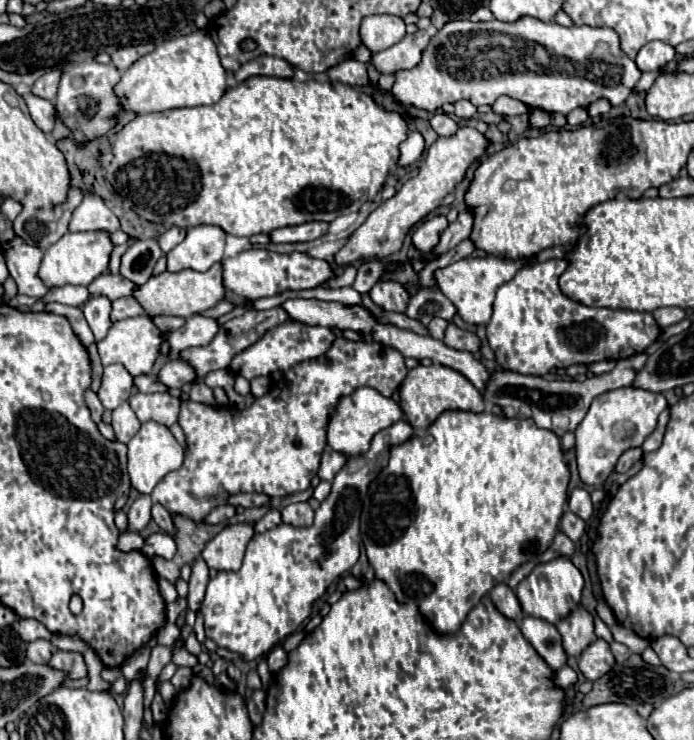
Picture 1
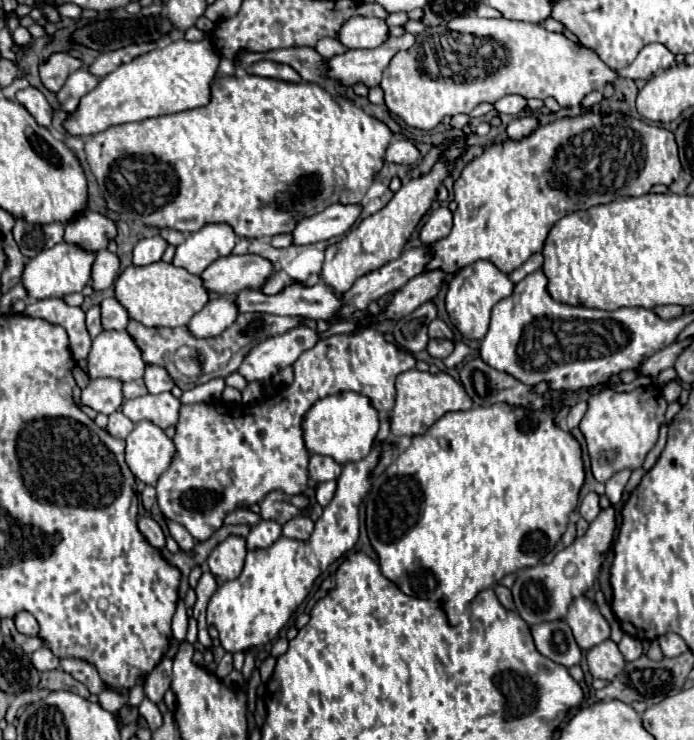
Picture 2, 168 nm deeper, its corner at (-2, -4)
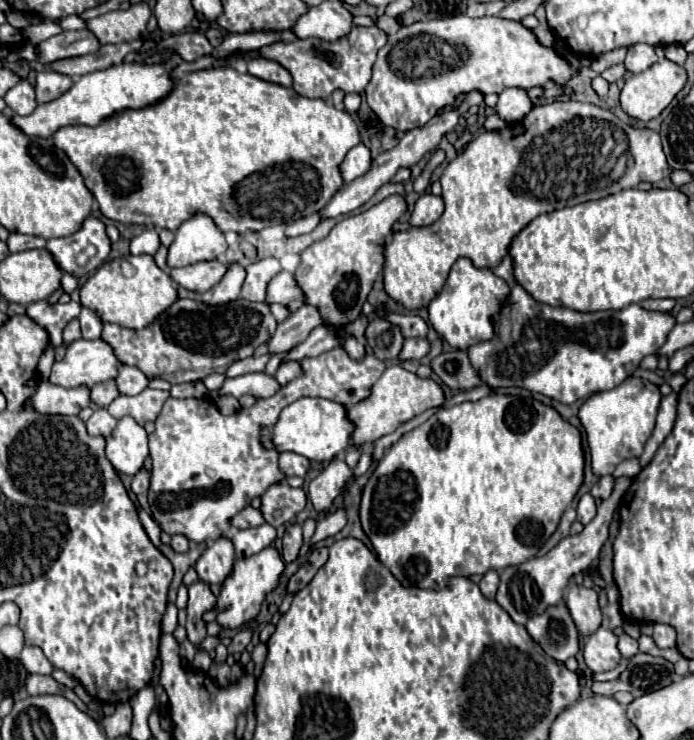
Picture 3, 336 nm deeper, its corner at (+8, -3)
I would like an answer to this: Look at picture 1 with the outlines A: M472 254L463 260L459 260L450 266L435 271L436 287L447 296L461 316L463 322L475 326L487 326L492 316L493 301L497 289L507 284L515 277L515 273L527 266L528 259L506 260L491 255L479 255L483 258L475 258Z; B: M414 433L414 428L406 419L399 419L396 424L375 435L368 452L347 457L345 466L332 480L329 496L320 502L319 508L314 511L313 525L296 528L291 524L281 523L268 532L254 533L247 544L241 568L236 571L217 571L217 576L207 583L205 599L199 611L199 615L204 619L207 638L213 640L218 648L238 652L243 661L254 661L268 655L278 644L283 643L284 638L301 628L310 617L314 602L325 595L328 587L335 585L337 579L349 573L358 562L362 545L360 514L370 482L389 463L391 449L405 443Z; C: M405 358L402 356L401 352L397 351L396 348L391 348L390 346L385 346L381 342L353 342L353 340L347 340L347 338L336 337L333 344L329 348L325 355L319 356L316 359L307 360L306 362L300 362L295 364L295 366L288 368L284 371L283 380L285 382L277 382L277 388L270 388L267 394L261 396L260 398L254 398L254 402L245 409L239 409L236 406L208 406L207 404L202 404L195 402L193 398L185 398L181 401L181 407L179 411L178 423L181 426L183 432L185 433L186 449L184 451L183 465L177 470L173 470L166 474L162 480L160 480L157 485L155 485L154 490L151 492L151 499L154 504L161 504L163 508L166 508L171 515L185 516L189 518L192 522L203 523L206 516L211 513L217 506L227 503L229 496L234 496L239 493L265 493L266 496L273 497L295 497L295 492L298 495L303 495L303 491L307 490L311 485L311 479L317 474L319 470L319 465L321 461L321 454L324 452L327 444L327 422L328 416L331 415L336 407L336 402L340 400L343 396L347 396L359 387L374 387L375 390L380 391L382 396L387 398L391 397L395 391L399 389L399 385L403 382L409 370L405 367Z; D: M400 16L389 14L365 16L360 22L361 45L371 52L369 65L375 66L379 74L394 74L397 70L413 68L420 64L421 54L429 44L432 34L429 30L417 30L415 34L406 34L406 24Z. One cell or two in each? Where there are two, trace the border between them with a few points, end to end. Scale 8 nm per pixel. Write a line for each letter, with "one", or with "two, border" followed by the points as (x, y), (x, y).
A: one
B: one
C: one
D: two, border (406, 34), (384, 50), (371, 53)

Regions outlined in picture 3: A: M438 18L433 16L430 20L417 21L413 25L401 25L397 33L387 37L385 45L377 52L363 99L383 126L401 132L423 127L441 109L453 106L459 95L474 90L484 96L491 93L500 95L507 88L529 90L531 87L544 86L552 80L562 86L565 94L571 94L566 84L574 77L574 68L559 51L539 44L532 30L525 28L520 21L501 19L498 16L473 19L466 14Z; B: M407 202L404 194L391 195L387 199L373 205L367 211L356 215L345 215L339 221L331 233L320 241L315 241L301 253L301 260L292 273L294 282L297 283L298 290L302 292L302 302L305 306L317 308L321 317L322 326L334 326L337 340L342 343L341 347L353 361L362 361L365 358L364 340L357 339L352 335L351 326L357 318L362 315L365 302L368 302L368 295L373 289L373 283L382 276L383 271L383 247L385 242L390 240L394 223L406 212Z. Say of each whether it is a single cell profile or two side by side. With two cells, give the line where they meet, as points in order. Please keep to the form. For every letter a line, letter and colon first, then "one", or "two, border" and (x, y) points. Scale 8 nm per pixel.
A: one
B: one

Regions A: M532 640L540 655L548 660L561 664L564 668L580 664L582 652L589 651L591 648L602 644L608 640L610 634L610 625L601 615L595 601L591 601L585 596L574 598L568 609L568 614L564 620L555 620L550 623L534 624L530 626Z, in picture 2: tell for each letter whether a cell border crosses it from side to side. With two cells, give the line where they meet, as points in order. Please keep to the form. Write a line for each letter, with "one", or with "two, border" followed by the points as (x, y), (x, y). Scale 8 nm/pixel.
A: two, border (564, 619), (564, 622), (571, 630), (576, 645), (582, 651)

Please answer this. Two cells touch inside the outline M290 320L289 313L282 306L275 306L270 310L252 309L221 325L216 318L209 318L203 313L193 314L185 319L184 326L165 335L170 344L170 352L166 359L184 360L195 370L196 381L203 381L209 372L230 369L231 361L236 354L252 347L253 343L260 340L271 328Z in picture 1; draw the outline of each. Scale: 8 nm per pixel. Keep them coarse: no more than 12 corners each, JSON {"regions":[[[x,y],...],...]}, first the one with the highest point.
{"regions":[[[282,306],[249,310],[221,324],[206,346],[179,359],[196,381],[230,369],[236,354],[290,320]],[[203,313],[165,335],[166,359],[186,348],[206,346],[216,336],[216,318]]]}

